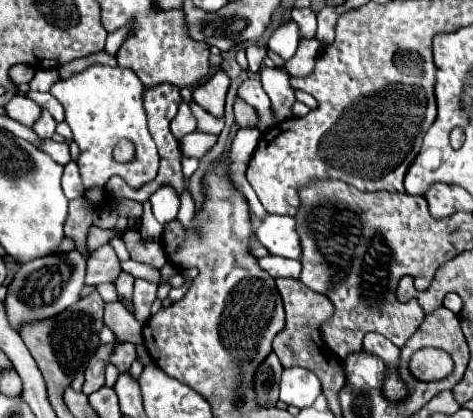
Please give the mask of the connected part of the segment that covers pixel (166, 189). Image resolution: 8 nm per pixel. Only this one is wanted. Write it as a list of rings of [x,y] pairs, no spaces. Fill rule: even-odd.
[[[171,184],[159,186],[159,190],[151,196],[153,215],[162,225],[176,218],[179,204],[181,204],[179,192]]]

